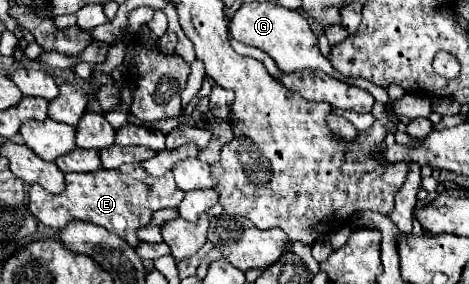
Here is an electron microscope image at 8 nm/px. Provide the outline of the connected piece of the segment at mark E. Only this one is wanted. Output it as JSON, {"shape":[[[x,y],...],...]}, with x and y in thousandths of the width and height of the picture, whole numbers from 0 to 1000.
{"shape":[[[264,581],[239,602],[213,595],[205,609],[145,609],[141,665],[128,687],[111,687],[85,651],[68,651],[60,673],[60,736],[85,785],[107,806],[128,813],[154,778],[183,778],[247,820],[277,870],[294,870],[303,849],[290,835],[290,813],[320,792],[328,743],[350,729],[380,729],[388,701],[392,673],[375,658],[367,609],[328,630],[303,595],[303,581]]]}

